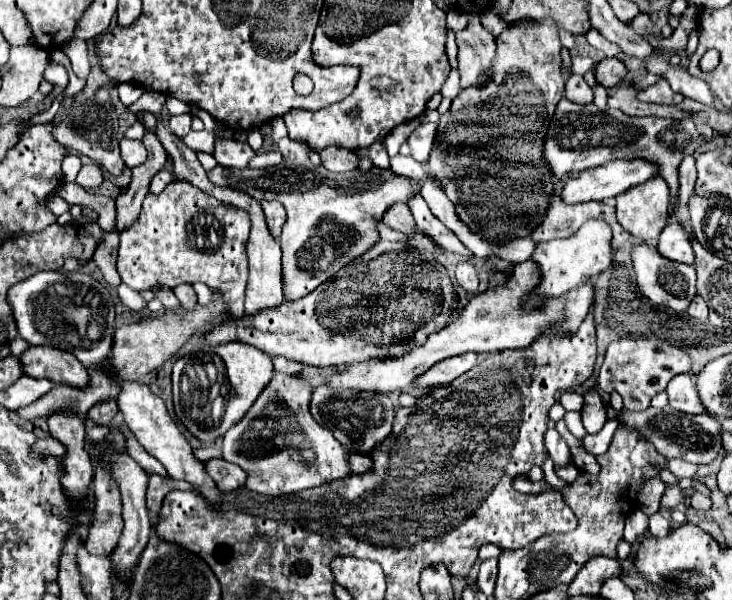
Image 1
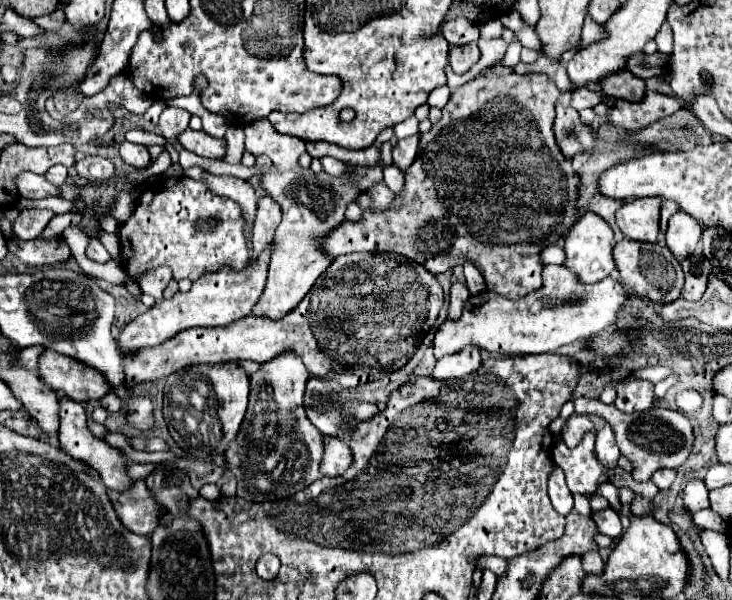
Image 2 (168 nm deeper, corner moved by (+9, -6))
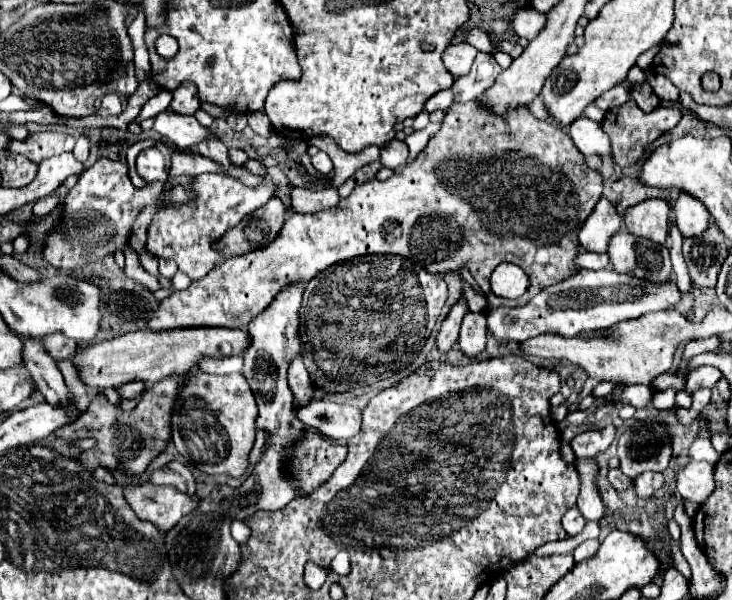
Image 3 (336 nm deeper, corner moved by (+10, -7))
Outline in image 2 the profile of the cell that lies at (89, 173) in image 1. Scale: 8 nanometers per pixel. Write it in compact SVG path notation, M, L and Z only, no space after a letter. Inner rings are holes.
M85 156L75 164L75 168L79 176L89 182L101 182L101 180L109 180L115 176L113 162L101 156Z

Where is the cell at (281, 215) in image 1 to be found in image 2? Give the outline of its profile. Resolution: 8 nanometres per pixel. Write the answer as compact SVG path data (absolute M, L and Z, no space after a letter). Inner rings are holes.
M269 196L259 198L259 210L257 210L257 220L255 220L255 244L261 248L261 244L269 246L273 240L273 232L281 222L281 208L275 204Z

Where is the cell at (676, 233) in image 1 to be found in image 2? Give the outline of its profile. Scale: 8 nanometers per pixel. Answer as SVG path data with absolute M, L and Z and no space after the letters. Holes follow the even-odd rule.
M675 212L669 218L669 226L665 230L665 242L667 248L677 256L677 258L687 258L697 250L699 238L701 238L701 224L691 218L685 212Z

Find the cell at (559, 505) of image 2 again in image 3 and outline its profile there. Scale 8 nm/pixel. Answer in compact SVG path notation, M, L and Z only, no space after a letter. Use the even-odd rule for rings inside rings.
M570 507L570 509L564 513L564 517L562 517L562 525L564 525L568 537L574 537L574 535L578 535L578 533L584 529L586 521L584 521L584 517L580 515L578 507Z

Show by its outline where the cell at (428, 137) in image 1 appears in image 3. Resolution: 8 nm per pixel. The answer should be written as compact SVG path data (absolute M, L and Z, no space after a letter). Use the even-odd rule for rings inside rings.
M398 139L388 141L380 151L380 163L382 167L388 167L388 169L402 167L406 163L406 157L408 157L408 145Z

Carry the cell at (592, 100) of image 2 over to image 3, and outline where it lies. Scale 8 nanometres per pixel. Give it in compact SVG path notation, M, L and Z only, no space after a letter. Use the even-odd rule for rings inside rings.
M616 85L616 87L612 87L610 91L606 91L604 95L600 95L600 99L596 99L594 105L598 105L598 107L604 109L604 111L608 111L608 109L612 109L612 107L620 107L620 105L624 105L628 99L630 99L628 87L624 87L624 85Z

